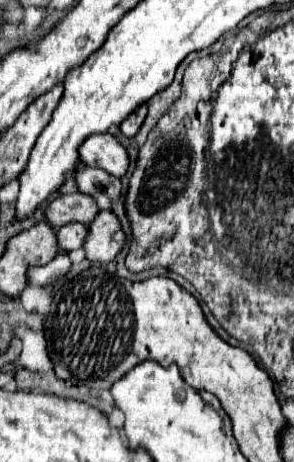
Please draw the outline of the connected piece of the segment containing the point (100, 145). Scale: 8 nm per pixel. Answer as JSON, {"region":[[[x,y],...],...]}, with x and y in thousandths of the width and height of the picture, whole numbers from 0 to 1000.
{"region":[[[361,288],[361,292],[306,292],[272,314],[272,340],[286,357],[340,361],[388,383],[422,383],[442,357],[442,340],[415,310]]]}

